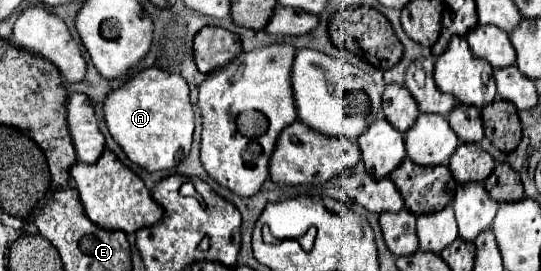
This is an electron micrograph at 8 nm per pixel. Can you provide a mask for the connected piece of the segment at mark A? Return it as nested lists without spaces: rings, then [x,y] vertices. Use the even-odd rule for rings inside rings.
[[[155,67],[145,69],[109,93],[103,109],[111,137],[145,171],[173,169],[181,153],[191,151],[195,115],[189,101],[189,85],[179,75],[169,75]]]

